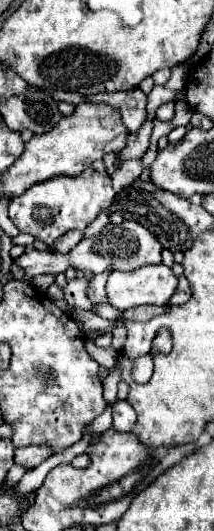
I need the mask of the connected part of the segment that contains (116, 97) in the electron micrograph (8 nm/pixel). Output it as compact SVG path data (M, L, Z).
M139 88L115 92L115 94L97 94L95 98L87 98L87 100L107 102L113 108L119 108L123 124L127 126L129 132L137 132L147 120L147 96Z

